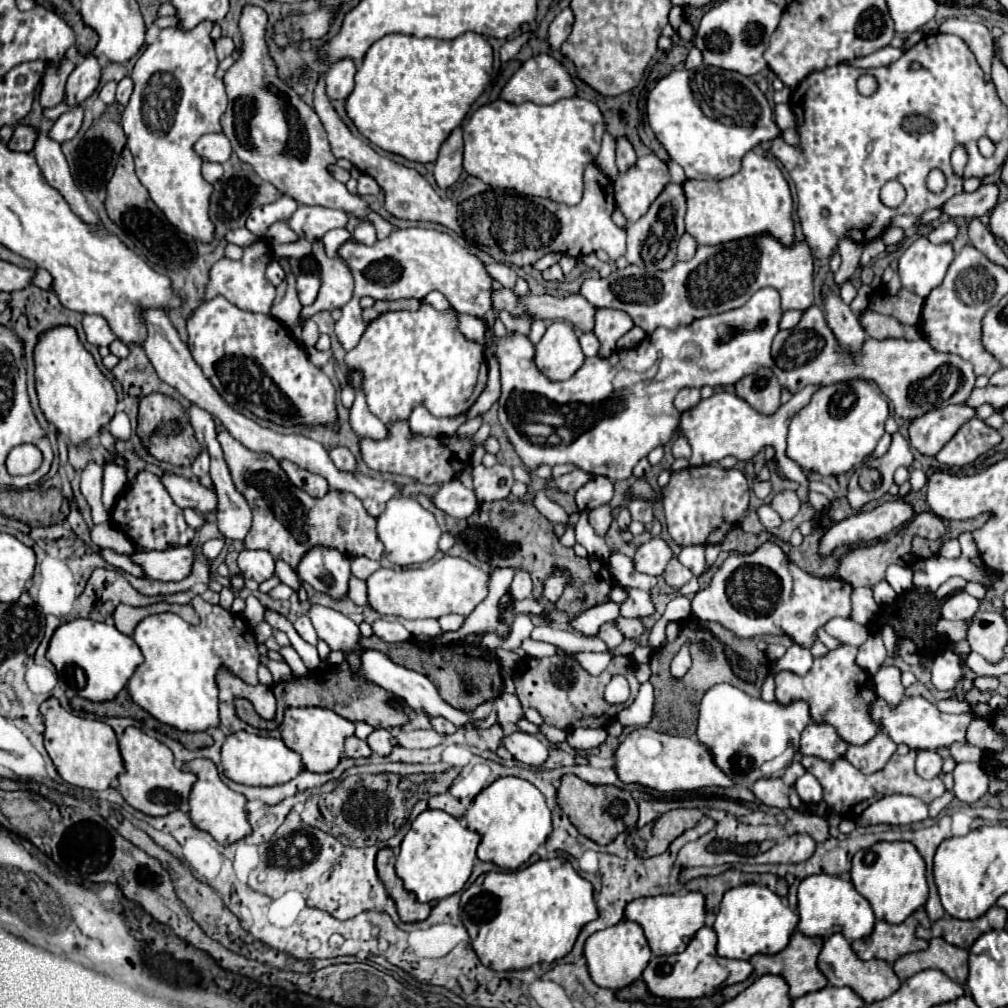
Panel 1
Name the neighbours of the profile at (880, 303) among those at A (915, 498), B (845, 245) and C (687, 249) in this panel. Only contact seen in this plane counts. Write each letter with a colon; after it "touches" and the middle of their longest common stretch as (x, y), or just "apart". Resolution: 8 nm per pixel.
A: apart
B: apart
C: apart

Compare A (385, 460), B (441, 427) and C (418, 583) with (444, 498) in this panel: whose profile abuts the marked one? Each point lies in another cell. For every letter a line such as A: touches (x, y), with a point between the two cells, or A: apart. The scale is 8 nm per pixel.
A: touches (448, 481)
B: apart
C: apart

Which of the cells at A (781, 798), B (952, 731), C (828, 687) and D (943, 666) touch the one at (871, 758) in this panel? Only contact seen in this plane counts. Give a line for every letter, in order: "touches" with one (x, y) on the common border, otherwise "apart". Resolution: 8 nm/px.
A: apart
B: touches (890, 737)
C: touches (867, 741)
D: apart

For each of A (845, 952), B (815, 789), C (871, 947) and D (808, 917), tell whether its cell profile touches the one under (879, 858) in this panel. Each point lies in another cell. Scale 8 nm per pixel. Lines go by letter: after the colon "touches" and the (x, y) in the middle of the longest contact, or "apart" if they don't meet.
A: apart
B: apart
C: touches (901, 922)
D: touches (863, 896)

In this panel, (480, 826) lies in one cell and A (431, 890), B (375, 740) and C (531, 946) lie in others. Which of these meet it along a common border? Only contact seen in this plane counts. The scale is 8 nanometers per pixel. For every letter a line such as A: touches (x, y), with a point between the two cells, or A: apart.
A: touches (478, 833)
B: apart
C: touches (513, 869)

